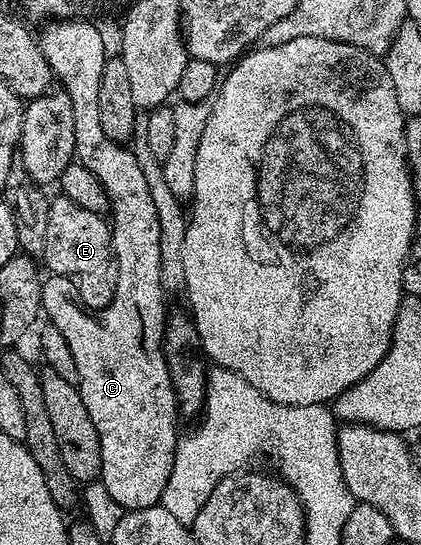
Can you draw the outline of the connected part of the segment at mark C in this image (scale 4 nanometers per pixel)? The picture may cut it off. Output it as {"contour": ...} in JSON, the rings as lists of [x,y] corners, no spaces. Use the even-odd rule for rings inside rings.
{"contour":[[[52,20],[47,23],[48,27],[45,28],[44,35],[41,33],[38,41],[42,52],[46,56],[46,60],[50,64],[55,81],[62,87],[64,94],[70,96],[70,108],[74,112],[76,158],[87,170],[94,172],[94,176],[98,176],[98,180],[104,185],[111,213],[113,215],[116,213],[118,221],[129,222],[132,225],[132,242],[124,242],[121,246],[119,243],[114,250],[116,260],[116,294],[112,297],[111,306],[104,306],[101,310],[95,312],[89,310],[80,301],[80,293],[75,284],[70,279],[63,278],[57,274],[43,279],[40,288],[40,304],[43,317],[49,323],[53,324],[54,327],[58,328],[58,331],[62,332],[67,344],[70,346],[71,355],[74,356],[75,367],[78,368],[78,376],[80,377],[78,385],[80,387],[80,395],[82,396],[82,404],[86,404],[86,412],[90,412],[90,420],[94,420],[94,428],[98,428],[98,440],[100,441],[100,451],[102,452],[102,468],[100,469],[99,481],[106,484],[106,492],[110,492],[110,496],[114,496],[114,500],[118,500],[121,508],[125,511],[130,511],[137,510],[138,508],[150,508],[161,501],[163,490],[166,488],[167,480],[170,479],[172,465],[174,464],[178,441],[178,433],[176,434],[178,411],[176,409],[176,393],[170,380],[170,368],[166,364],[166,356],[164,355],[164,324],[166,321],[164,298],[166,299],[166,291],[160,279],[162,276],[162,248],[160,247],[160,233],[158,232],[158,212],[154,208],[154,199],[150,197],[150,184],[146,184],[146,175],[142,173],[142,164],[138,164],[135,153],[127,145],[110,140],[110,136],[106,136],[105,130],[102,129],[98,105],[98,83],[102,81],[102,68],[106,61],[106,53],[104,54],[104,38],[100,35],[100,30],[95,26],[96,24],[92,20]]]}

